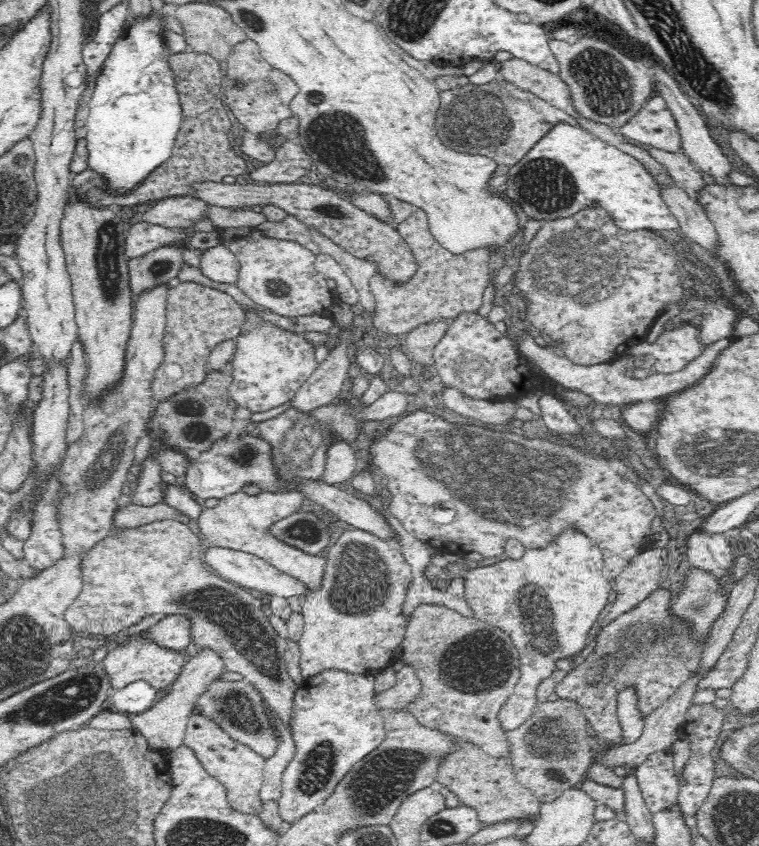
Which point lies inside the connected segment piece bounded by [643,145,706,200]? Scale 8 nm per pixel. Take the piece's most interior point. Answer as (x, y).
(679, 166)

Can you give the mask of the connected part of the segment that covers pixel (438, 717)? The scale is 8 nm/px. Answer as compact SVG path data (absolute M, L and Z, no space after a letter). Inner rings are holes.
M420 604L411 614L400 648L401 661L412 666L421 683L420 696L410 704L408 711L419 724L430 730L442 731L462 741L474 743L492 756L505 756L507 740L499 724L499 713L508 697L515 692L520 680L520 653L501 628L482 622L474 617L465 617L451 608Z

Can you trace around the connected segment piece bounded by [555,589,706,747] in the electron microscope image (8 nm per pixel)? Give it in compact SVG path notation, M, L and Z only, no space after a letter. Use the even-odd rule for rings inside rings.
M666 589L654 591L642 602L639 602L632 610L618 615L609 622L596 638L596 648L578 667L574 667L565 678L556 683L555 693L560 698L575 700L582 707L583 714L591 725L593 737L605 742L608 746L619 746L622 742L622 728L619 726L617 716L616 696L619 691L629 685L634 685L638 693L637 701L642 715L647 716L652 710L656 710L667 702L670 696L686 682L691 673L699 668L701 653L704 643L695 642L690 636L690 629L682 619L670 613L670 598L672 594Z

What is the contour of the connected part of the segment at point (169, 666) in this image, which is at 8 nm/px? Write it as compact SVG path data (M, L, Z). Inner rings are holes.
M144 630L144 632L125 638L124 642L120 644L112 646L106 658L102 660L102 664L104 664L106 673L112 679L113 689L122 689L128 684L142 681L150 684L152 688L157 690L156 692L159 693L158 698L160 698L161 695L170 691L172 684L178 680L178 676L180 676L187 659L188 656L185 652L174 651L172 648L156 645L147 636L147 630Z

